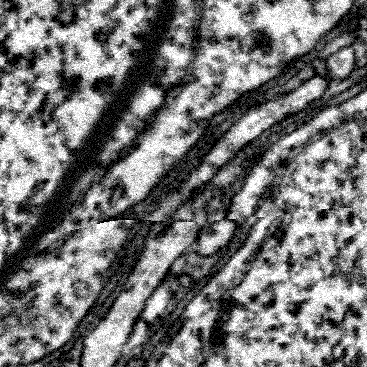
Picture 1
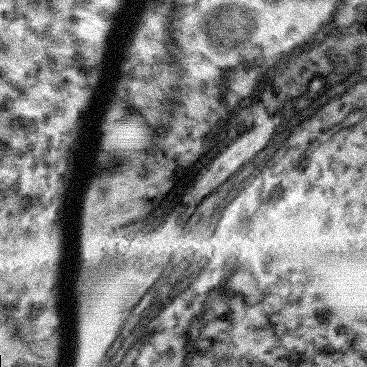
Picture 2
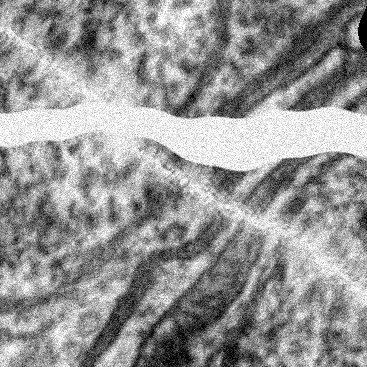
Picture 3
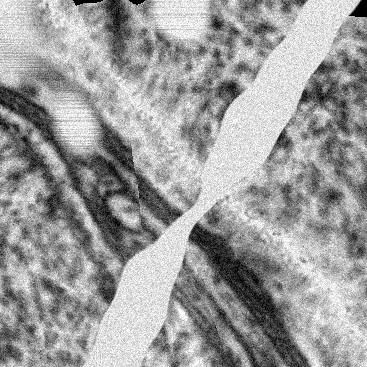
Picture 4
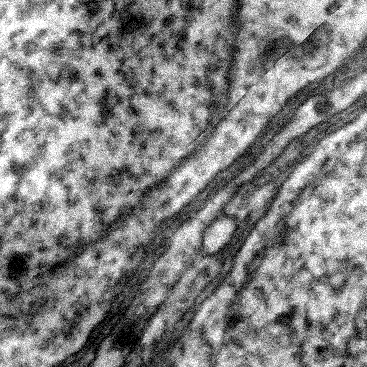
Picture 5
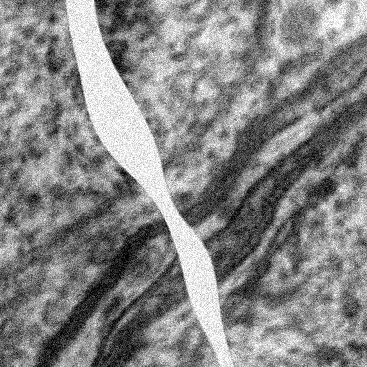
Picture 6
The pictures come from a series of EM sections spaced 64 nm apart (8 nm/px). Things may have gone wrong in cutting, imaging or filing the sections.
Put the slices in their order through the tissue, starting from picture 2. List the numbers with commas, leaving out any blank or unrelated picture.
2, 6, 3, 1, 4, 5

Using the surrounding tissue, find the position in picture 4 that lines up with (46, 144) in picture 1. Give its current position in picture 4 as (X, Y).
(346, 153)

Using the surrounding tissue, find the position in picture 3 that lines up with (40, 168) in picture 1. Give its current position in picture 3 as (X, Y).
(46, 176)

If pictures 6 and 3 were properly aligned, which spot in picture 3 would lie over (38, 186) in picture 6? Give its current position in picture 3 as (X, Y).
(64, 212)

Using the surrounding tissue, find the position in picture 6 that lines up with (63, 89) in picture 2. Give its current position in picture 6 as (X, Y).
(34, 85)

